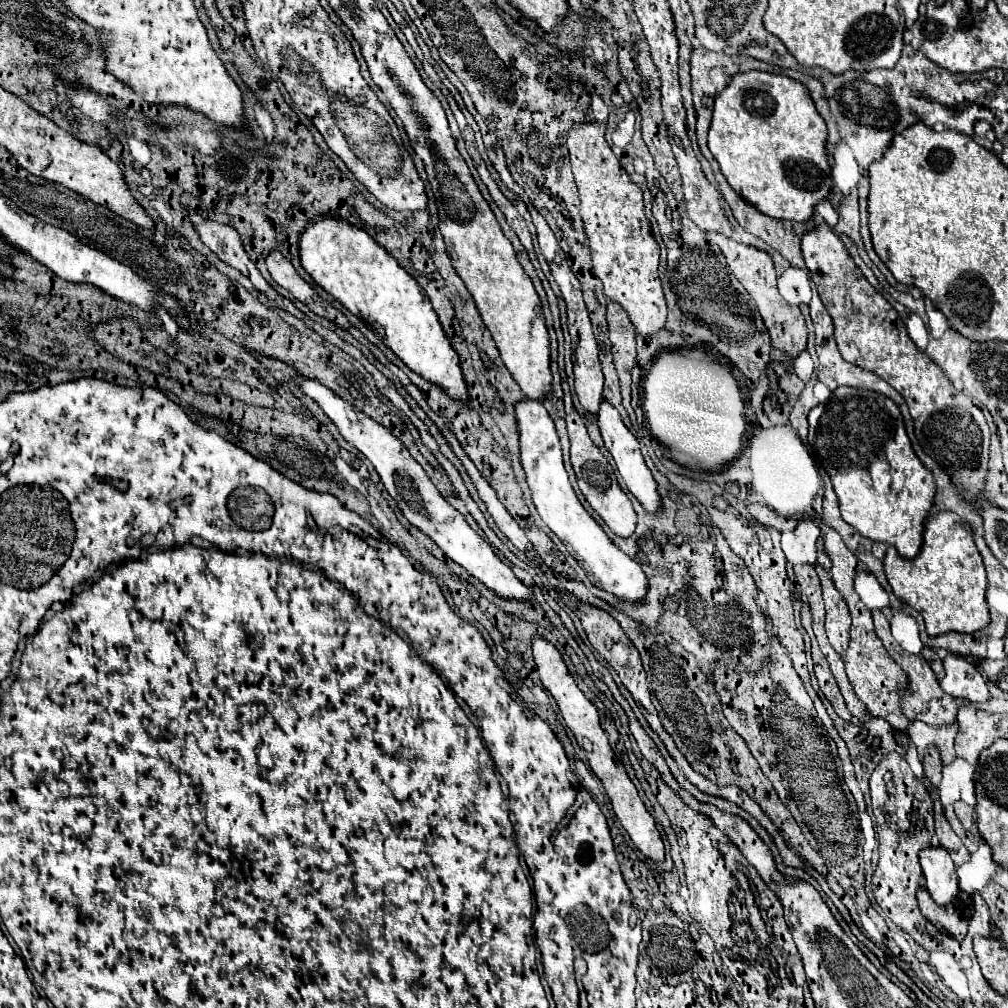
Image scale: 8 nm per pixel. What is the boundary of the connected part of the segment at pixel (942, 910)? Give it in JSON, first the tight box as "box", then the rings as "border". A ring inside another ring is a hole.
{"box":[917,888,967,940],"border":[[[919,888],[917,900],[919,900],[919,908],[921,908],[923,916],[931,924],[935,924],[939,932],[949,934],[955,940],[963,940],[967,936],[967,920],[963,918],[961,912],[957,912],[957,908],[953,904],[937,906],[925,888]]]}

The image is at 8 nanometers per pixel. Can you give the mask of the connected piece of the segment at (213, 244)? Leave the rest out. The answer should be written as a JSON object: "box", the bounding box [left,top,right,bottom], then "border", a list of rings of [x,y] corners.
{"box":[189,210,279,300],"border":[[[189,210],[189,218],[195,224],[195,228],[201,236],[201,242],[205,246],[209,246],[223,262],[237,268],[243,276],[247,276],[251,280],[251,284],[255,286],[255,290],[265,294],[269,300],[279,298],[279,294],[267,284],[267,280],[261,276],[261,272],[249,260],[247,252],[243,250],[239,234],[231,226],[225,226],[225,224],[219,224],[213,220],[205,220],[197,214],[197,210]]]}

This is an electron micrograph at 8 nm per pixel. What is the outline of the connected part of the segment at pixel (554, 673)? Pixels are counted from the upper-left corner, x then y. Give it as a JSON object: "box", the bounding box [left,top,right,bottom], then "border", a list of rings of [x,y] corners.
{"box":[531,634,665,862],"border":[[[533,634],[531,636],[531,650],[533,650],[533,660],[535,660],[535,666],[537,666],[537,672],[539,672],[539,678],[541,678],[541,684],[543,688],[555,698],[557,706],[559,706],[559,712],[565,720],[565,724],[569,726],[569,730],[573,732],[577,744],[585,750],[585,756],[589,760],[589,766],[593,770],[593,774],[601,780],[603,788],[605,788],[605,794],[609,796],[611,804],[613,804],[613,812],[615,816],[619,818],[621,826],[627,830],[627,834],[631,836],[631,840],[635,842],[635,846],[647,856],[651,858],[653,862],[661,862],[665,860],[665,854],[663,854],[663,840],[661,840],[661,834],[655,826],[655,820],[653,816],[649,814],[649,810],[645,808],[645,804],[641,802],[639,794],[637,794],[637,788],[635,784],[629,780],[623,764],[619,760],[615,760],[615,754],[607,742],[607,736],[599,724],[599,714],[597,714],[597,708],[583,696],[583,692],[577,688],[573,676],[569,674],[565,662],[563,662],[563,656],[561,652],[549,642],[545,640],[543,636],[539,634]]]}

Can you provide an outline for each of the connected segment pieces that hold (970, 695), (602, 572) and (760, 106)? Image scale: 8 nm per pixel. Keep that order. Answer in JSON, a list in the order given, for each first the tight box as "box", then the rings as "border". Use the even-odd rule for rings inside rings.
[{"box":[939,654,989,702],"border":[[[947,654],[947,658],[943,660],[943,668],[945,668],[945,676],[939,680],[939,686],[947,694],[969,702],[989,700],[987,678],[975,666],[975,662],[969,662],[955,654]]]},{"box":[517,400,647,602],"border":[[[523,400],[517,404],[517,424],[519,424],[519,446],[521,446],[521,464],[527,474],[527,484],[533,494],[533,502],[537,506],[539,516],[543,522],[559,536],[559,540],[565,544],[569,554],[579,562],[579,566],[585,570],[591,584],[597,588],[617,596],[621,602],[645,602],[647,594],[647,578],[641,566],[631,560],[625,552],[621,552],[609,536],[603,532],[603,528],[591,518],[591,514],[583,508],[579,502],[569,476],[563,468],[561,458],[561,444],[557,430],[545,410],[545,406],[537,400]]]},{"box":[707,70,833,222],"border":[[[757,70],[735,74],[727,88],[715,98],[715,110],[707,142],[729,186],[765,216],[777,220],[805,222],[813,216],[815,206],[823,202],[833,188],[831,166],[825,152],[827,126],[817,112],[809,90],[789,76]]]}]

